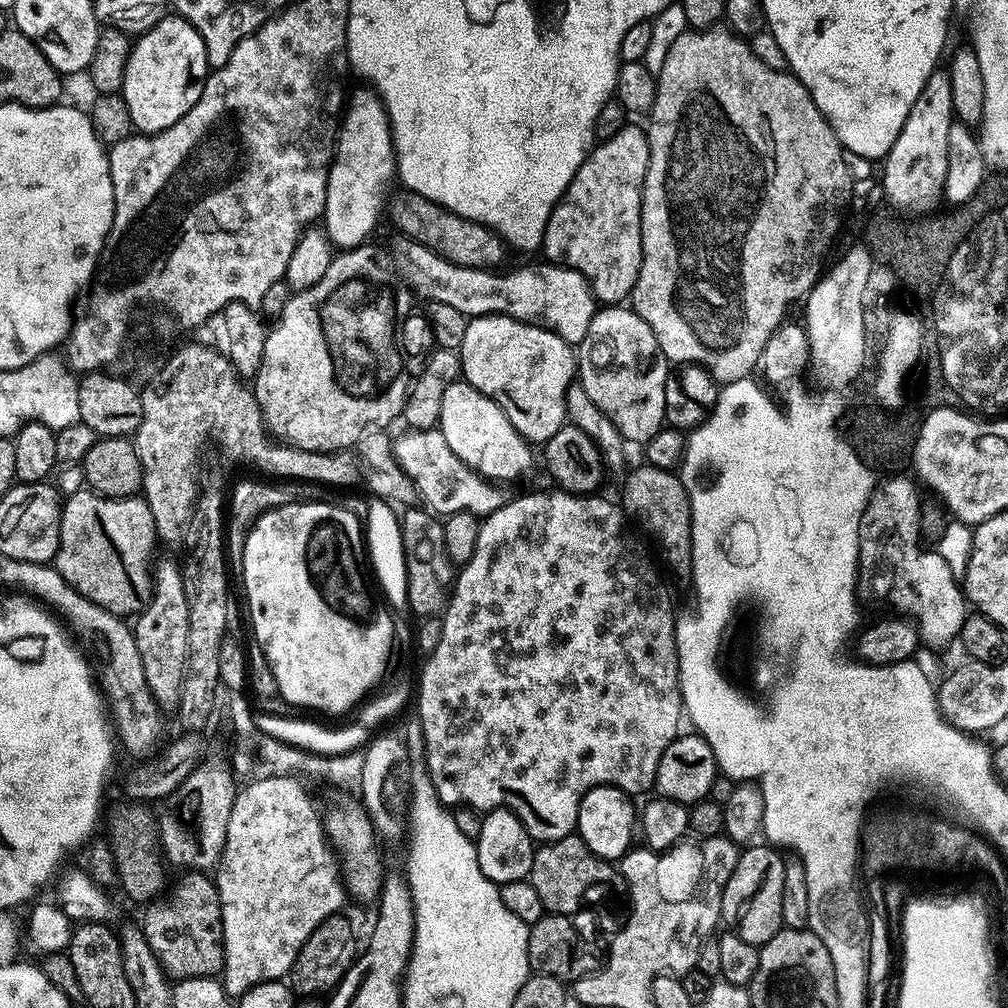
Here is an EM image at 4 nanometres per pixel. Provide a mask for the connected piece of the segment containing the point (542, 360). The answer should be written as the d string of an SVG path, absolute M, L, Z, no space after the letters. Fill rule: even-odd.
M477 316L468 321L458 355L460 370L466 383L496 403L504 411L506 418L510 418L514 430L518 430L518 434L525 440L533 445L543 446L550 438L554 438L554 434L558 434L560 428L565 427L564 396L578 376L577 353L573 345L558 338L558 334L509 316Z

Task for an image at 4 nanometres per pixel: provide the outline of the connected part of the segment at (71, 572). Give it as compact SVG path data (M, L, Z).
M81 490L63 501L60 509L60 541L54 566L58 574L66 578L71 588L78 590L78 594L90 598L90 602L102 606L102 610L110 610L110 614L121 618L132 618L143 612L144 607L152 600L152 551L155 548L158 548L158 541L154 514L150 514L150 506L144 499L114 500L91 490Z

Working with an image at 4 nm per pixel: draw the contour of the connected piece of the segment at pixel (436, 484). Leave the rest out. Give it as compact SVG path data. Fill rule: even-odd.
M439 427L428 428L425 432L408 430L405 433L401 440L395 441L396 457L402 470L406 470L406 474L414 482L419 499L425 500L423 503L433 513L447 518L456 512L469 512L483 518L498 510L506 502L506 495L504 496L503 490L500 489L503 487L466 466L466 462L462 462L458 454L450 450Z

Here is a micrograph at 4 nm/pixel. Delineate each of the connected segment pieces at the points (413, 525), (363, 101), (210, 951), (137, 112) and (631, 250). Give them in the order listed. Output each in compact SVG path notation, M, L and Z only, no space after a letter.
M412 506L405 512L408 513L405 516L403 514L400 528L404 547L406 604L409 609L412 607L420 618L434 616L443 613L450 589L454 584L454 565L446 554L444 526L431 511L425 510L423 507Z
M371 90L364 91L347 97L336 133L336 151L328 167L322 228L329 241L340 250L359 248L367 241L364 239L375 230L380 216L382 220L388 183L397 175L388 117L384 115L380 97Z
M188 870L180 874L176 885L170 888L143 909L145 912L142 927L146 942L150 942L150 950L154 950L158 962L173 981L179 982L199 976L219 977L224 971L224 931L222 930L222 906L215 879L203 871Z
M166 14L153 28L139 33L128 55L122 89L133 129L140 134L151 134L174 126L198 102L209 71L206 46L198 30L183 16Z
M629 122L624 125L622 130L618 130L618 134L614 134L608 140L599 141L588 153L587 158L582 162L582 166L578 166L578 170L574 174L574 178L570 182L570 186L564 191L564 197L556 204L555 210L550 214L550 218L546 222L546 234L544 235L544 243L542 252L545 252L547 259L552 262L563 261L569 268L574 268L581 272L588 280L588 286L592 289L593 296L604 306L616 306L621 302L627 301L634 290L634 282L638 282L638 270L642 266L642 234L640 233L640 199L644 193L644 179L646 178L646 170L650 162L650 146L648 145L648 134L643 127L640 128Z

